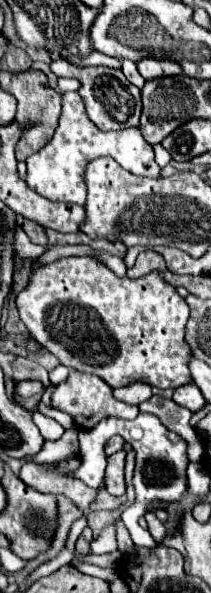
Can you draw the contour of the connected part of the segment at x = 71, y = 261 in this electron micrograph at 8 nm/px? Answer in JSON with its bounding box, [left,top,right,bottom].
[16,257,192,389]

